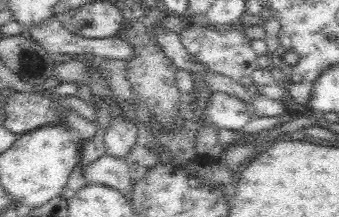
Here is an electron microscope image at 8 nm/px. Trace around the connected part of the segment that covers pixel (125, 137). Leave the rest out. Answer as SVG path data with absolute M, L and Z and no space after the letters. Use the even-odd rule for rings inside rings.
M117 116L110 122L104 133L104 154L125 161L130 149L136 143L137 135L138 128L131 119Z

